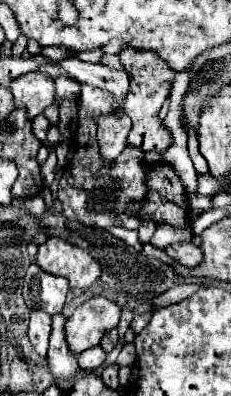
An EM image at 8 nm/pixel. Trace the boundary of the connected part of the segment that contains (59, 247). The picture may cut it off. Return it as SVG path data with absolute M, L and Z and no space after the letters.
M53 236L39 244L35 264L41 266L47 274L67 278L71 288L81 290L91 288L101 276L101 266L91 258L87 250Z

